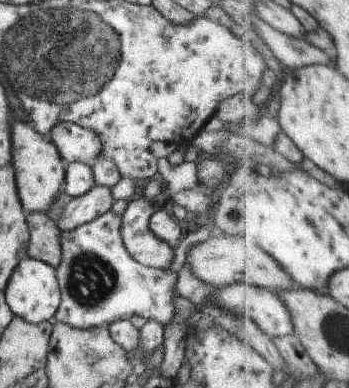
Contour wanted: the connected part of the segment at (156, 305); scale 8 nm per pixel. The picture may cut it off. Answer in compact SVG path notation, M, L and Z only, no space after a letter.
M110 210L83 225L77 225L77 229L59 231L61 259L55 267L55 277L60 299L54 313L56 321L75 329L108 327L113 321L128 320L132 316L153 319L162 326L169 324L175 313L171 299L175 295L175 277L183 261L186 261L187 251L215 233L211 214L207 216L206 223L182 236L178 245L173 247L173 261L169 269L161 271L133 261L121 239L121 217Z

